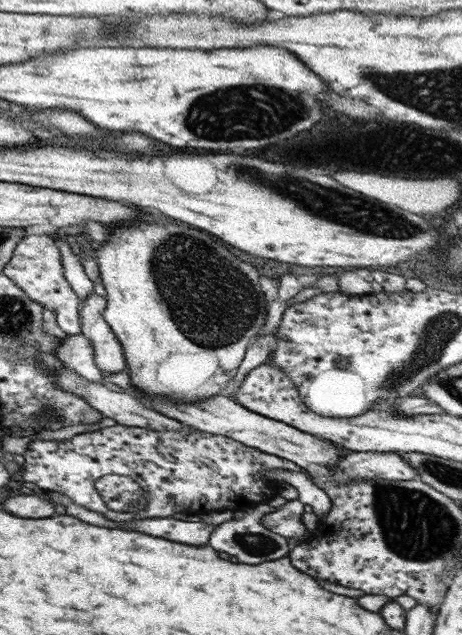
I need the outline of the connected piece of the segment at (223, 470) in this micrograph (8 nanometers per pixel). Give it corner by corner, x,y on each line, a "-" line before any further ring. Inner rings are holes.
115,424
76,434
61,442
32,440
25,447
23,458
22,480
35,491
62,493
74,505
120,522
148,517
168,518
180,511
194,511
199,515
218,509
243,512
266,504
276,495
276,487
281,483
263,479
264,472
301,471
298,465
288,460
185,424
178,431
154,431
-
118,475
132,479
142,489
146,505
141,510
112,511
101,500
95,481
102,476
114,479

